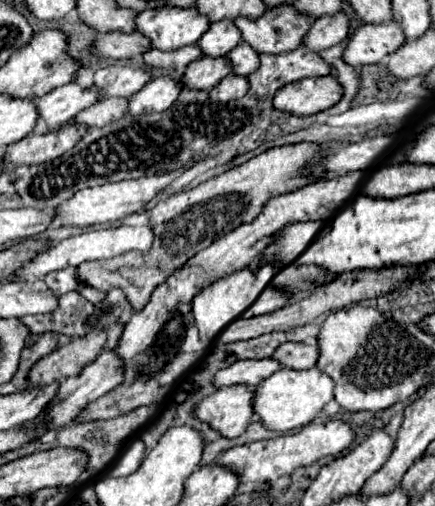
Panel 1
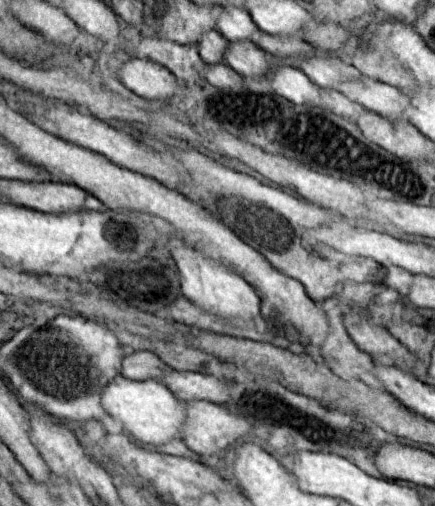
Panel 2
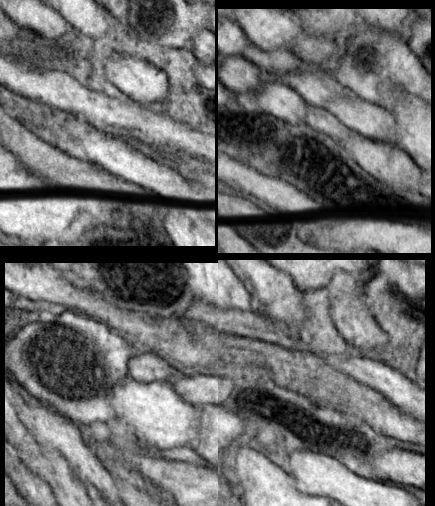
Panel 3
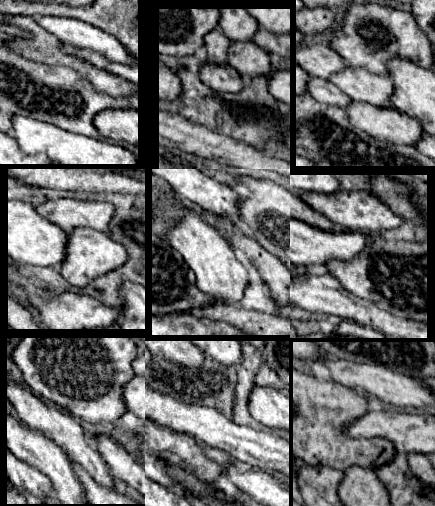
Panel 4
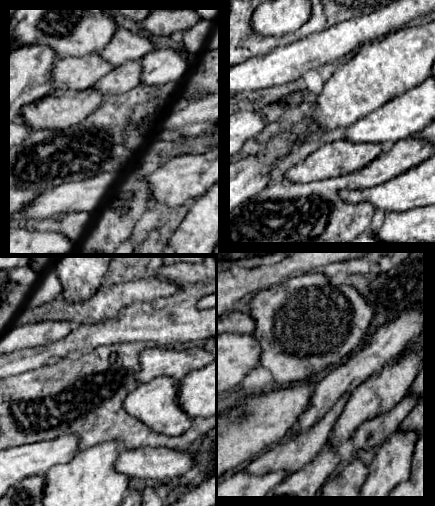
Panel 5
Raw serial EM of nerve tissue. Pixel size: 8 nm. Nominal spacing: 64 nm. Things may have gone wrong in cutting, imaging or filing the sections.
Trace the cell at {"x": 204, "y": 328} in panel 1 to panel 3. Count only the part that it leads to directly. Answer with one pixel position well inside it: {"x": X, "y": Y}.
{"x": 214, "y": 274}

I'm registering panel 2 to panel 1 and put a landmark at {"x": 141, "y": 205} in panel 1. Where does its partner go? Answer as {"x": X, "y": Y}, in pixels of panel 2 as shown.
{"x": 312, "y": 201}

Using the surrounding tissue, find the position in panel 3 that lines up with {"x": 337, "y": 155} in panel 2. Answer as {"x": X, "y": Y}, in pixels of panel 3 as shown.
{"x": 333, "y": 184}

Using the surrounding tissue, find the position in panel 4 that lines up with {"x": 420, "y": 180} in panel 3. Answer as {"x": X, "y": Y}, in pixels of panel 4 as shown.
{"x": 429, "y": 143}

